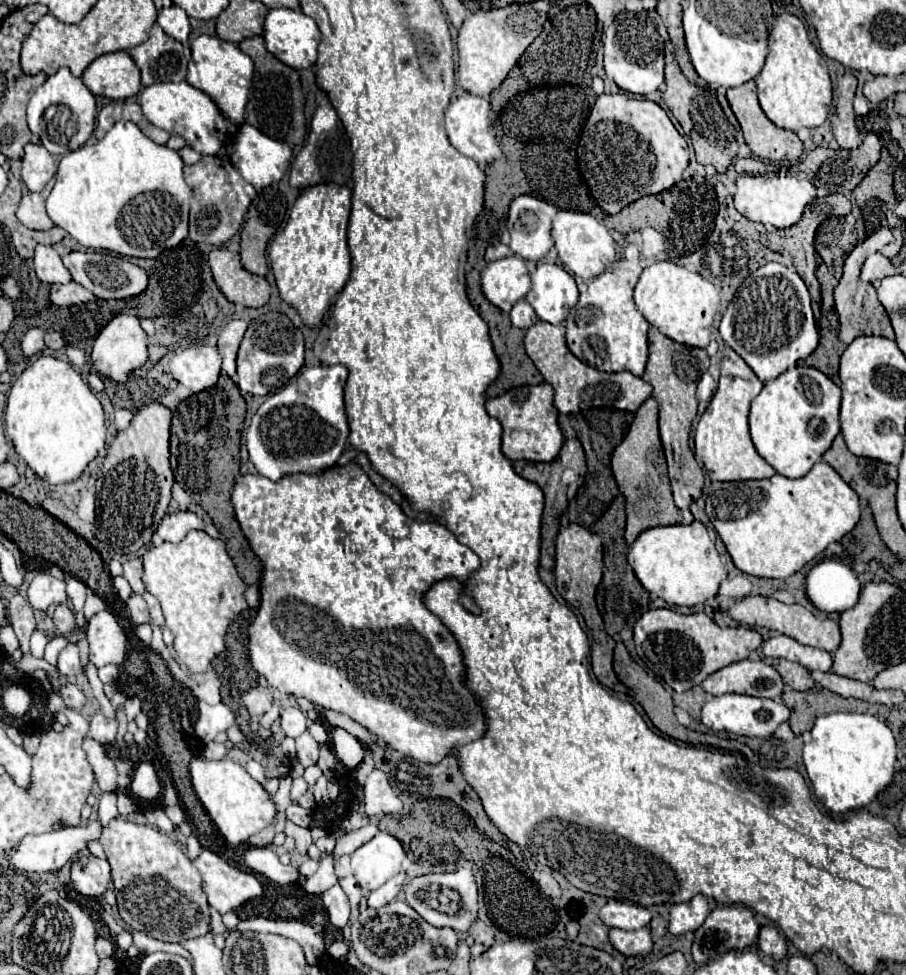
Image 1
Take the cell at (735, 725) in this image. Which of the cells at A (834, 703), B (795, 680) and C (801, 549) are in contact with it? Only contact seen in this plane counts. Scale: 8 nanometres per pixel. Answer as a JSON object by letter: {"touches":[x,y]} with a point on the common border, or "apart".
{"A":{"touches":[787,708]},"B":"apart","C":"apart"}

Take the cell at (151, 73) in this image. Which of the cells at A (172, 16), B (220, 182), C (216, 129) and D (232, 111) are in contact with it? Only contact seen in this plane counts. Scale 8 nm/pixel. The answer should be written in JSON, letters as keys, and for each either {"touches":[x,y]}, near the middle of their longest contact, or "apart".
{"A":{"touches":[168,34]},"B":"apart","C":{"touches":[163,81]},"D":{"touches":[186,71]}}

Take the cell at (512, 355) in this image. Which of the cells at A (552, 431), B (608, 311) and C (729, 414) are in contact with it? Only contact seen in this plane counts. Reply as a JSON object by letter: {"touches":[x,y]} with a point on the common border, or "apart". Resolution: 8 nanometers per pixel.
{"A":{"touches":[510,388]},"B":"apart","C":"apart"}

